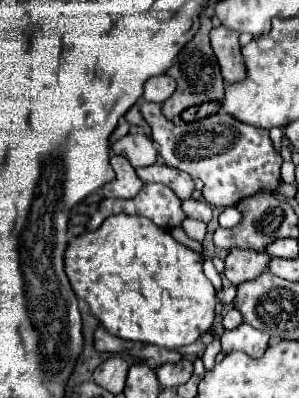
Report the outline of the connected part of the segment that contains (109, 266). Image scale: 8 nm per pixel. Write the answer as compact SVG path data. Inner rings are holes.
M112 215L108 217L96 231L90 231L90 233L84 233L84 235L78 235L74 237L70 243L68 243L68 249L64 253L64 267L66 267L66 275L70 279L70 285L74 289L74 293L84 299L88 305L90 305L90 311L94 313L94 317L116 337L122 337L126 341L140 341L140 343L150 343L150 345L158 345L158 347L166 347L166 349L178 349L182 345L190 345L194 343L202 333L210 331L212 327L212 321L214 321L214 307L216 307L216 291L212 287L212 283L206 279L206 275L202 273L202 257L180 245L168 231L160 229L158 225L154 225L150 219L146 217L136 217L136 215Z

